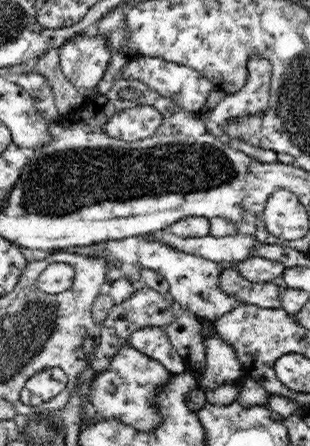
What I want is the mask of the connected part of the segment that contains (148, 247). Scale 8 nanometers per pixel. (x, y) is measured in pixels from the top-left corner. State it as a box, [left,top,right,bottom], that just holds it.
[136,237,239,322]

